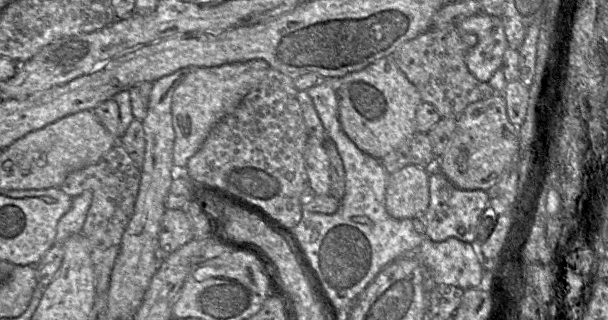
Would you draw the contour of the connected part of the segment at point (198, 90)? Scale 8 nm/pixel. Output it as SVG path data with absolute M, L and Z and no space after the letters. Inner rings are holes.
M262 59L199 68L175 89L172 98L175 141L173 162L178 171L185 171L190 158L202 147L213 127L232 114L244 97L267 76L270 65Z

